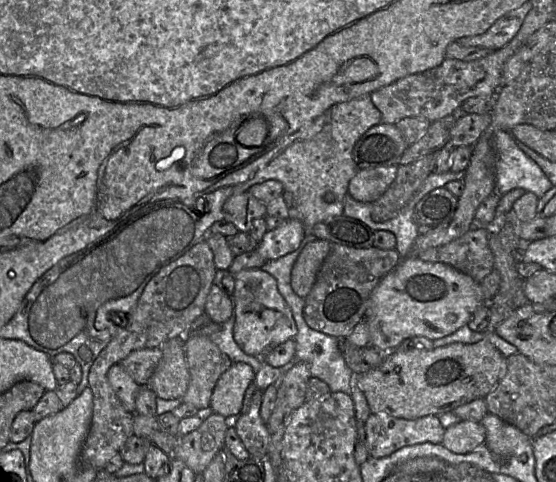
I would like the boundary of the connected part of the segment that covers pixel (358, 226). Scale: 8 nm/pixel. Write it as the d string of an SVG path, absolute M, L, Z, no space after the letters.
M345 214L331 216L318 222L312 229L317 238L354 248L373 246L374 231L362 221Z

